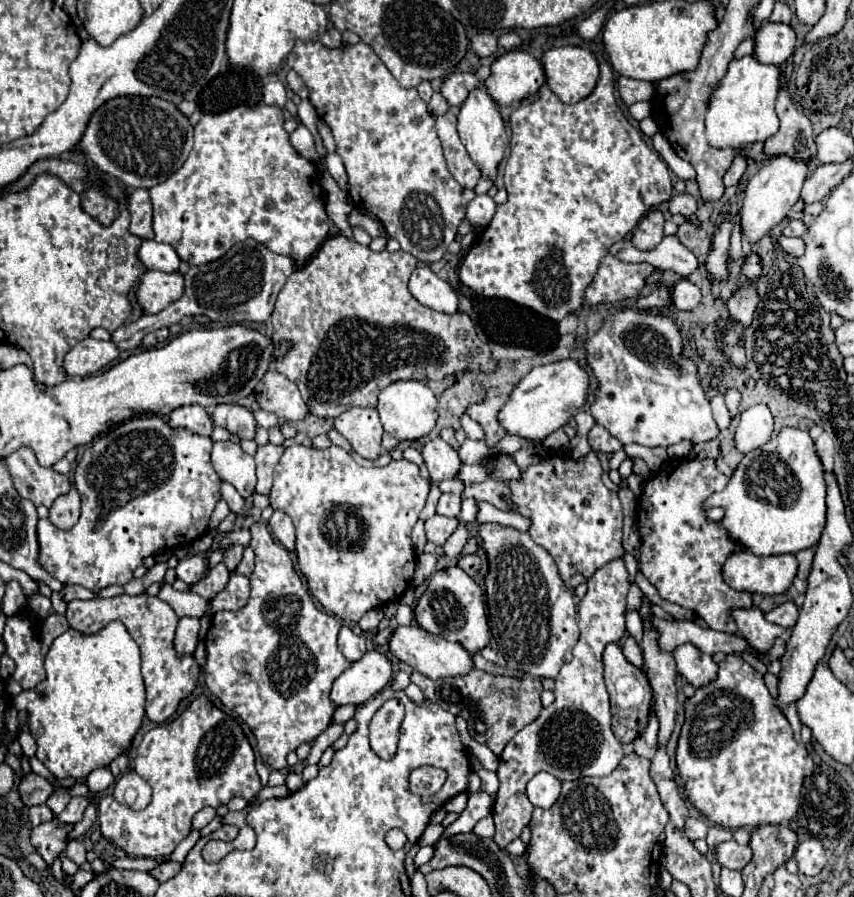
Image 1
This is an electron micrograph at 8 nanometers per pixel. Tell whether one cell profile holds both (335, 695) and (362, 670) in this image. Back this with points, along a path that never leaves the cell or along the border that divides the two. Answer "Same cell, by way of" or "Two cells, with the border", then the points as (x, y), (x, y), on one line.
Same cell, by way of (347, 686)

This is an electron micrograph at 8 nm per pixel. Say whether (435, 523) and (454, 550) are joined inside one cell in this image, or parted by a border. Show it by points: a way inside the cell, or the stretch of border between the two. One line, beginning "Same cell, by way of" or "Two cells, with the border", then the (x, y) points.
Two cells, with the border (439, 549), (446, 543), (446, 540), (448, 540), (448, 538), (458, 529), (460, 523)

